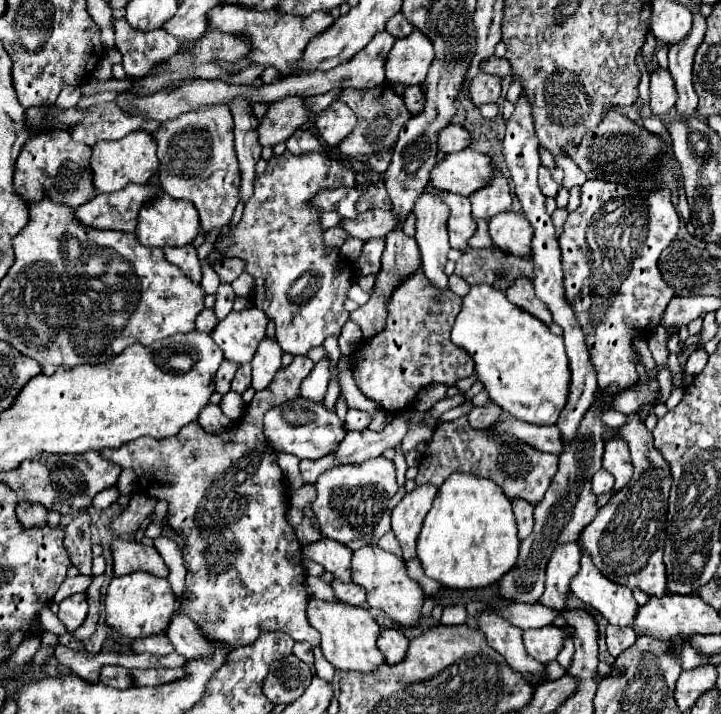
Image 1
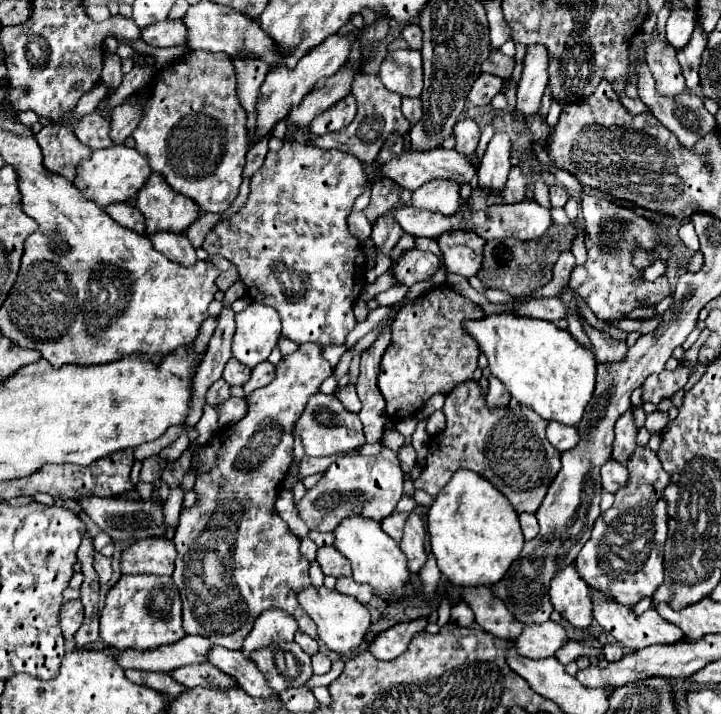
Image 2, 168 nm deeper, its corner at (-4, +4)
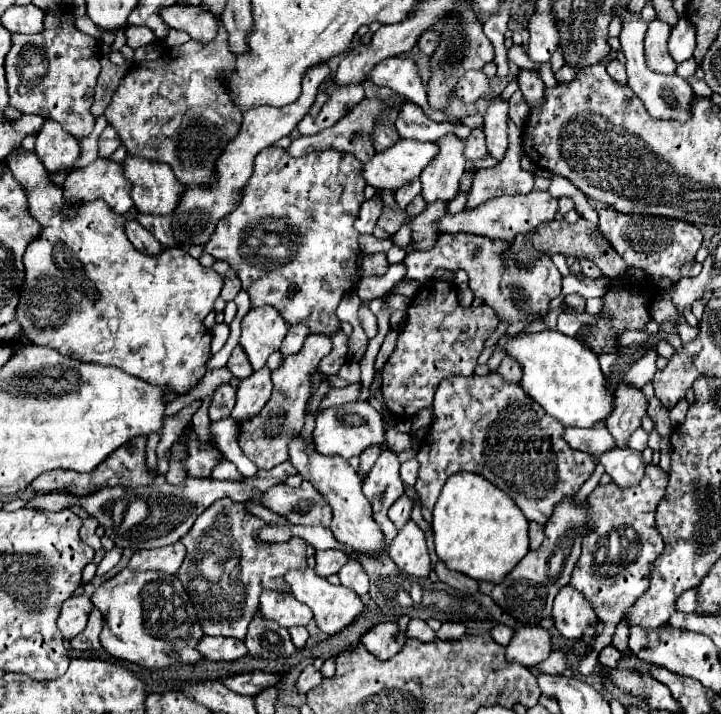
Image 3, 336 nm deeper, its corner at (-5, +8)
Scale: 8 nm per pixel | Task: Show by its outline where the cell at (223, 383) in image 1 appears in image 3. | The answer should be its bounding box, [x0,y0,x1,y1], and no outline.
[209,384,235,420]

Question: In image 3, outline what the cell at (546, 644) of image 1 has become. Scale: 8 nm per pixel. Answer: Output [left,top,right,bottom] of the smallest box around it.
[507,626,553,666]

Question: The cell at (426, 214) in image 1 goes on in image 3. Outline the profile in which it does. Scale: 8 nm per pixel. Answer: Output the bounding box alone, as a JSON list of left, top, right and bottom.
[421,134,467,202]

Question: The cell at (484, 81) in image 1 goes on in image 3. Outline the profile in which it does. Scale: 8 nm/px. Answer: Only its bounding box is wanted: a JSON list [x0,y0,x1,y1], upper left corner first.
[455,70,491,102]

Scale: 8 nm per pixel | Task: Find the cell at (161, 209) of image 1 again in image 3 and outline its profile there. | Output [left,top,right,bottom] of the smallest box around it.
[123,156,185,216]

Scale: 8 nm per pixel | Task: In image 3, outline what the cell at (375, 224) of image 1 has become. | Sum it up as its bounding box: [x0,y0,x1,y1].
[435,192,557,240]

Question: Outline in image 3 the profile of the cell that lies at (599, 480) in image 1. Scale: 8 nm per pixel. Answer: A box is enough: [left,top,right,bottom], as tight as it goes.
[599,448,645,488]

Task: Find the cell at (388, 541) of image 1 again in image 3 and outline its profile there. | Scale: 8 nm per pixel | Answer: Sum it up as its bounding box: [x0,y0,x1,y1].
[389,496,413,530]

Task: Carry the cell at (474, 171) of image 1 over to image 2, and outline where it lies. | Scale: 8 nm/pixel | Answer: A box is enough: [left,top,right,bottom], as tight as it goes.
[382,148,476,190]

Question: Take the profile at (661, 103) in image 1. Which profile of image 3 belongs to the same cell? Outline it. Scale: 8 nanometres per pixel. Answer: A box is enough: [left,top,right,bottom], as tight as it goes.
[645,20,677,74]

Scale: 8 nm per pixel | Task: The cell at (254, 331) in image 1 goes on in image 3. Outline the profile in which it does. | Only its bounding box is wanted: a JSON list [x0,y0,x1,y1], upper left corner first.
[239,306,287,370]

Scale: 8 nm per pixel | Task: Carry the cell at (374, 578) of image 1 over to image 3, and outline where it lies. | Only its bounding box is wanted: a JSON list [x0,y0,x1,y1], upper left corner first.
[289,438,387,556]

